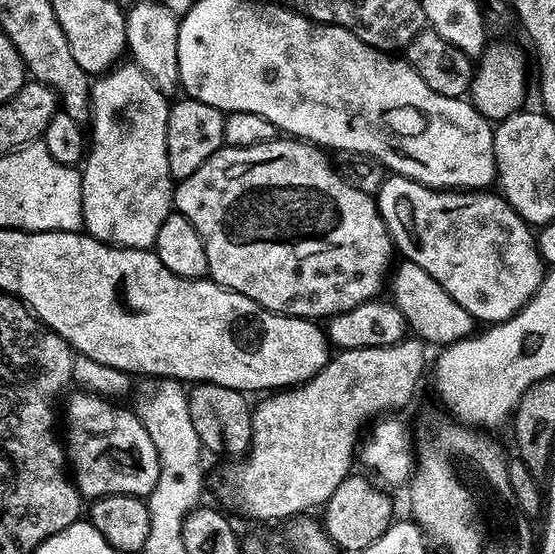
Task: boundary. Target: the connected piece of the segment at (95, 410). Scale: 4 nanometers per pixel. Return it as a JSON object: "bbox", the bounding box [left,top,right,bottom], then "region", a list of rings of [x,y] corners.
{"bbox":[63,389,159,501],"region":[[[84,389],[76,393],[78,395],[68,396],[69,404],[67,399],[63,407],[63,446],[67,452],[71,478],[78,491],[89,501],[102,499],[104,495],[148,497],[151,489],[155,489],[155,481],[159,481],[159,457],[155,453],[155,445],[151,445],[151,437],[147,437],[147,429],[143,429],[140,419],[130,408],[128,411],[121,407],[125,405],[114,405],[110,400],[99,395],[90,395]]]}

